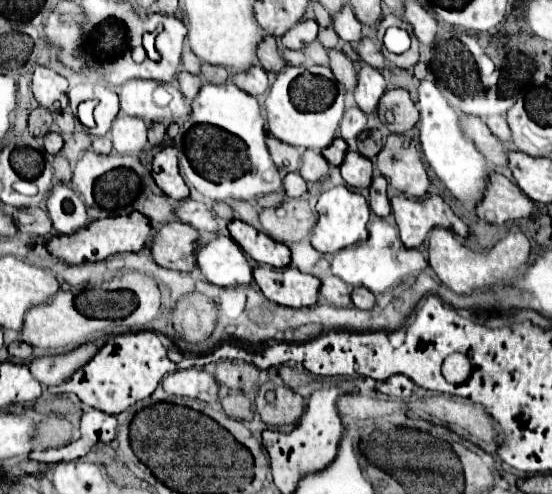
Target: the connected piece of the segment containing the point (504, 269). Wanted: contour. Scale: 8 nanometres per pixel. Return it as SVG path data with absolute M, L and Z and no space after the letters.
M434 228L428 238L428 260L432 270L448 288L452 288L458 294L468 294L472 290L492 286L494 282L510 280L516 274L516 270L520 270L526 264L528 256L530 242L522 232L510 232L508 236L500 238L494 244L494 248L490 248L490 254L478 254L472 248L464 246L448 228Z

